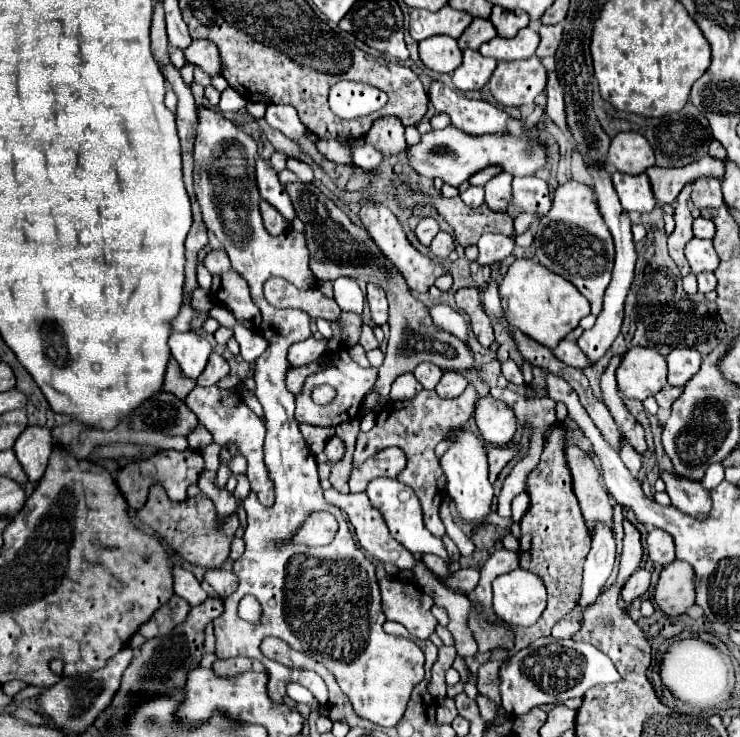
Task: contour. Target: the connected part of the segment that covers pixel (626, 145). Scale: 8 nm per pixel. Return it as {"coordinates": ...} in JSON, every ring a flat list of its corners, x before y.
{"coordinates":[[620,132,612,138,606,164,624,174,642,174,654,166,654,150,642,134]]}

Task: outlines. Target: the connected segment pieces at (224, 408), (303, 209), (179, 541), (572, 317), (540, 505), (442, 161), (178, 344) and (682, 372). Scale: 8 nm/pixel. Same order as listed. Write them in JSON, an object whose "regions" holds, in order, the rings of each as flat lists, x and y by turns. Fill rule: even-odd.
{"regions":[[[196,386,188,396,186,396,186,406,198,416,198,420,210,430,210,434,214,436,214,442,228,444,230,440,234,440,238,444,238,452,242,456,246,456,248,460,248,480,252,484,252,490,258,494,260,504,264,504,266,508,274,506,274,490,270,488,270,480,266,480,266,464,264,464,264,456,262,456,262,444,264,444,264,422,262,418,258,418,242,400,234,390,220,390,218,386]],[[294,182,294,184,286,184,286,192,292,200,296,216,306,226,304,236,306,236,306,246,310,250,310,270,316,276,316,280,336,280,338,276,356,278,380,286,388,296,390,340,388,340,384,364,380,366,378,380,374,384,374,390,380,394,380,404,374,408,374,412,378,412,390,400,388,394,392,382,400,374,414,372,414,368,420,362,432,362,442,370,452,370,452,372,466,372,472,366,474,356,468,350,468,346,456,336,450,336,446,330,432,324,428,308,418,298,412,296,404,276,386,260,386,256,380,252,376,242,368,236,366,228,352,224,350,218,326,194,322,194,318,186]],[[160,482,150,486,148,502,144,504,144,508,138,510,138,518,144,520,148,526,152,526,152,530,156,534,160,534,160,538,172,550,176,550,184,560,188,560,190,564,196,564,196,566,204,566,204,568,220,568,222,566,222,562,230,554,230,542,238,530,236,514,230,516,222,526,216,524,214,504,204,494,188,498,184,502,174,502,166,496,164,486]],[[520,258,510,264,500,284,500,296,510,328,520,330,550,350,590,314,588,300,578,292,578,288,574,288,574,284,530,258]],[[558,426,548,438,538,466,526,476,530,508,520,520,520,566,544,580,544,586,548,590,548,606,538,624,530,628,516,628,516,646,508,652,508,656,514,656,518,650,530,646,540,636,550,636,552,626,576,606,582,592,582,566,590,550,590,532,586,528,586,522,582,520,578,500,572,492,570,470,566,468,566,458,562,456,564,444,566,436,562,426]],[[446,126,444,130,432,130,422,136,420,144,408,148,410,164,420,176,428,178,444,178,444,182,452,186,460,186,472,174,480,172,488,166,500,166,504,172,512,176,534,176,548,160,548,144,538,136,532,138,528,134,512,136,512,134,482,134,472,136,468,132,458,130,456,126]],[[176,332,170,336,168,346,188,378,196,380,204,372,208,356,212,352,210,342,204,336,196,332]],[[674,348,668,356,668,384,684,386,700,368,700,352,692,348]]]}

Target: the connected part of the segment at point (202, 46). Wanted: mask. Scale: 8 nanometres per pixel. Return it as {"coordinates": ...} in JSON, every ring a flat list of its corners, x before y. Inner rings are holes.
{"coordinates":[[192,40,192,44,188,48,184,48,184,56,190,64,202,68,206,74,216,76,218,72,218,48,214,48,214,44,210,44,208,40]]}

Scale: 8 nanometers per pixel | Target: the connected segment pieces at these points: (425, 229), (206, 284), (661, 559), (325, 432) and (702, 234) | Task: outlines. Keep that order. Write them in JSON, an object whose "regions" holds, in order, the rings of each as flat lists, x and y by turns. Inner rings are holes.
{"regions":[[[422,218,420,224,414,228,414,234,422,246,430,246,432,238,438,234,438,224,434,218]],[[199,262,197,266,197,280,199,287,210,290,212,285,212,274,203,266,201,262]],[[650,530,648,538,646,538,646,548,648,548,648,556,652,562,658,562,662,566,674,562,674,540,668,532,664,530]],[[308,424,300,426,300,432,302,432,306,444,310,446,310,450,314,454,320,454,324,450,327,441,335,435,334,428,308,426]],[[698,216,693,222,693,232,694,236,698,236,698,238,714,238,716,226,714,226,712,220]]]}

